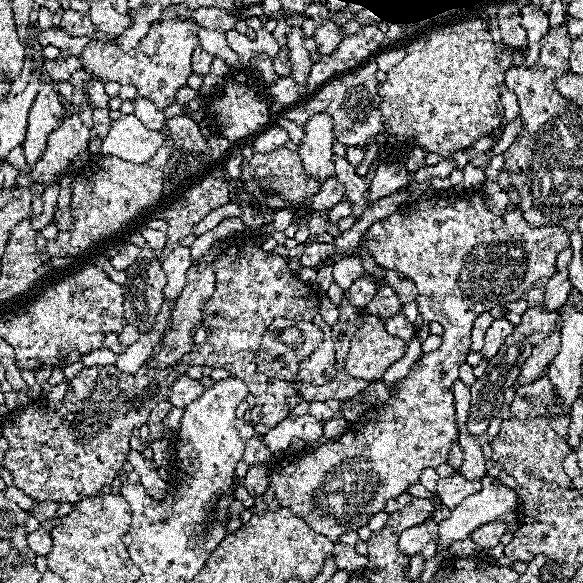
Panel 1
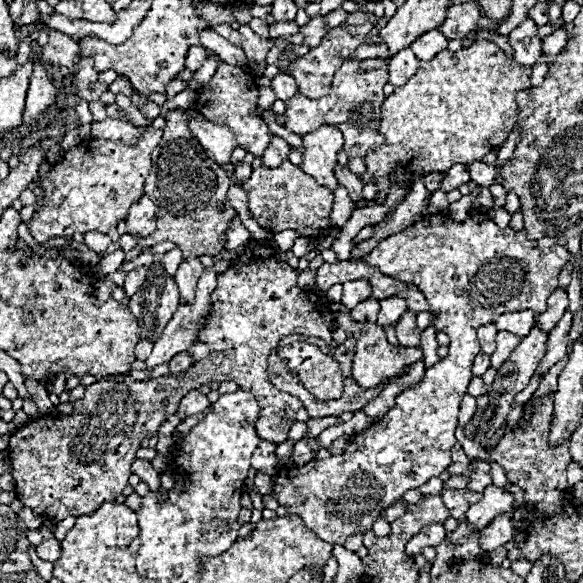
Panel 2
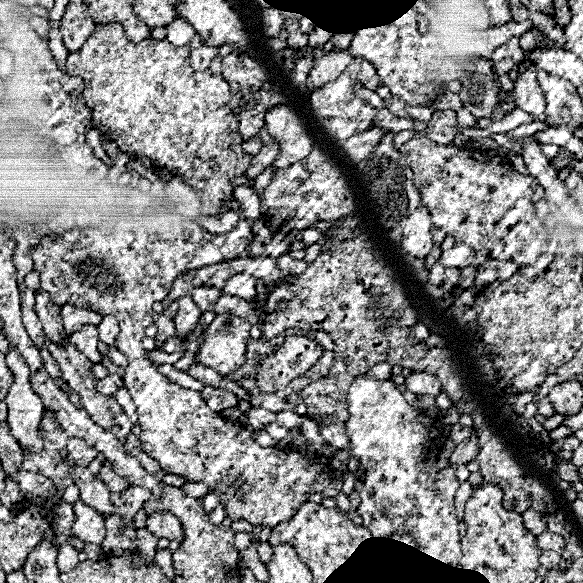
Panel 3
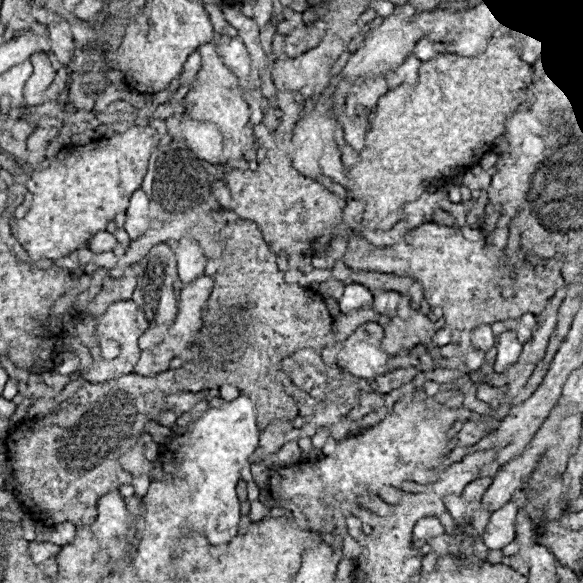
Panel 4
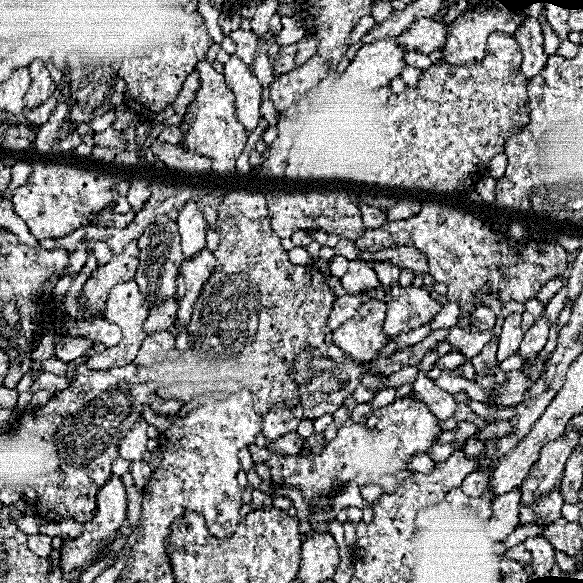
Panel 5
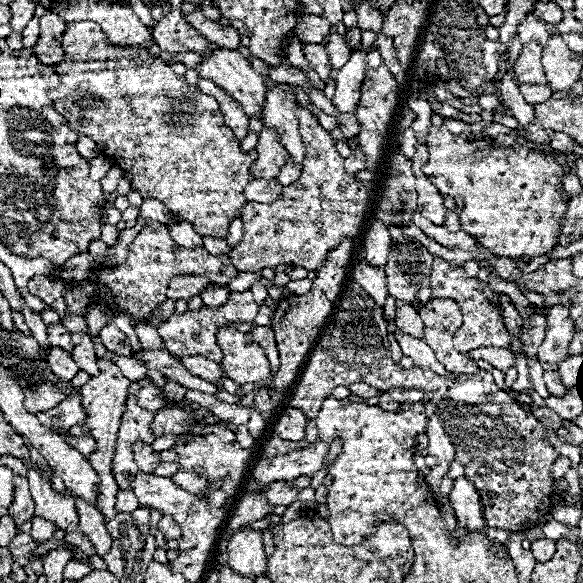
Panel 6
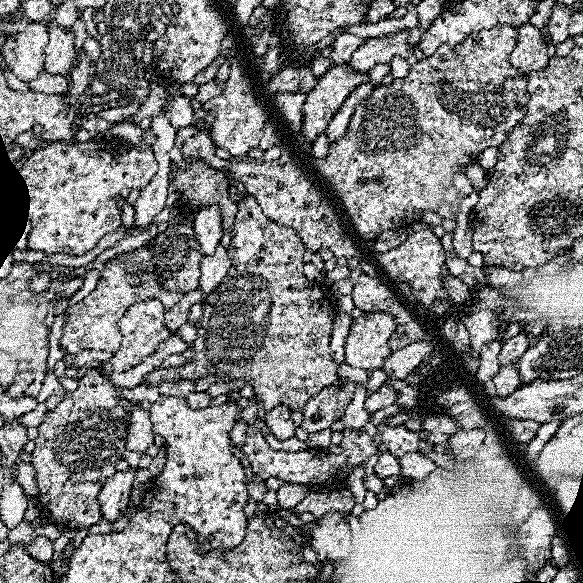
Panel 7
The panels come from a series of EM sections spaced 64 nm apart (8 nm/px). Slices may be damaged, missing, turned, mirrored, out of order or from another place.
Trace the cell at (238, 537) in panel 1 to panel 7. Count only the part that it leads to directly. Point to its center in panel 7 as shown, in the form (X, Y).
(246, 581)

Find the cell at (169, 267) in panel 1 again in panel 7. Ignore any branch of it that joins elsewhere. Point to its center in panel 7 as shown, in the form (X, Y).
(208, 221)

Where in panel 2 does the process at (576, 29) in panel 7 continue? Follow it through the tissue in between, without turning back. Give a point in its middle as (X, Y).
(570, 12)

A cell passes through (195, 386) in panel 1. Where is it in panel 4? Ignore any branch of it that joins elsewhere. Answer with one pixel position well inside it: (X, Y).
(183, 402)

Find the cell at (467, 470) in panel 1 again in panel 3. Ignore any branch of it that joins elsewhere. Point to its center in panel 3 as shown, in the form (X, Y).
(115, 485)

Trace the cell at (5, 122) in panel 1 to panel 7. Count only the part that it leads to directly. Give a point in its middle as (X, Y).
(24, 50)

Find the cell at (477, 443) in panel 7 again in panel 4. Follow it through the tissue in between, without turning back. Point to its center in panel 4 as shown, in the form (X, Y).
(472, 433)

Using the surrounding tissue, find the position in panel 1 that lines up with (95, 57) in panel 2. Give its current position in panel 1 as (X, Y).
(101, 66)

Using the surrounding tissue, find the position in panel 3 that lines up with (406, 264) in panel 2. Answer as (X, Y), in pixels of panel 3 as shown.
(189, 255)

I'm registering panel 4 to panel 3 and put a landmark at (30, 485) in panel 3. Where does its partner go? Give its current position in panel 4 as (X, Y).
(557, 488)

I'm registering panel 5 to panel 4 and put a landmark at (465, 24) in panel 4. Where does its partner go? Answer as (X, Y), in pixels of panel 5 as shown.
(464, 34)

